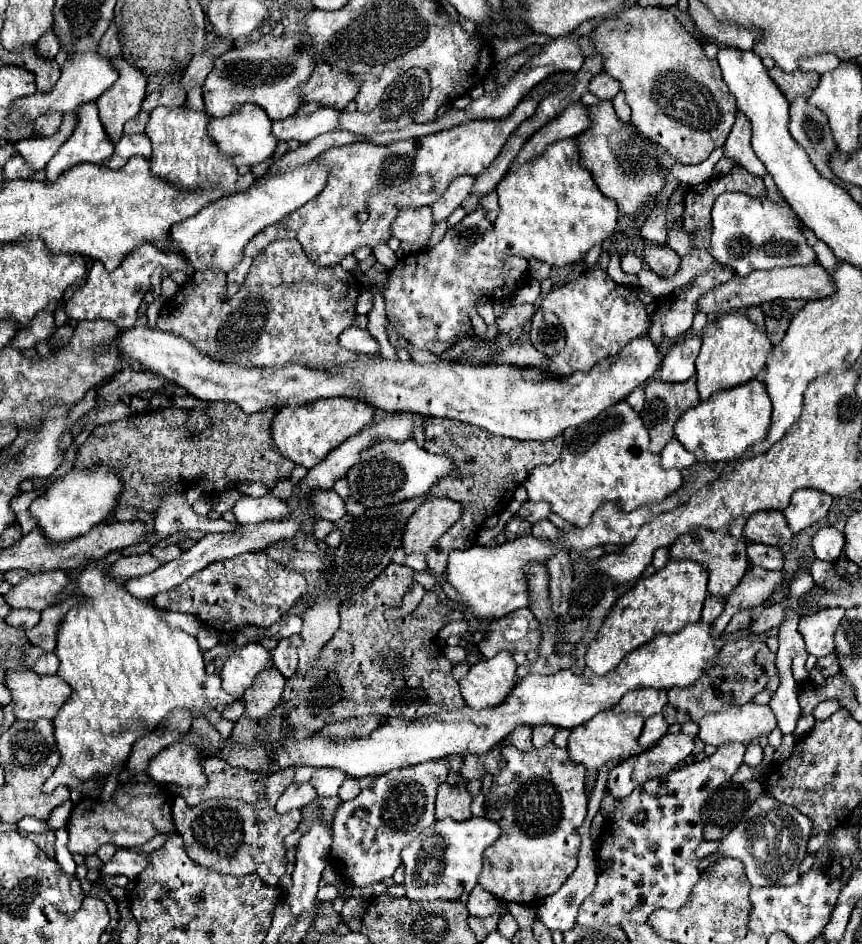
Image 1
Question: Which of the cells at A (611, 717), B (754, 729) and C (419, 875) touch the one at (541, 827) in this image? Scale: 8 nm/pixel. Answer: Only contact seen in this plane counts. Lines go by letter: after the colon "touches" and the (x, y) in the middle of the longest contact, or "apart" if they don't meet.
A: touches (575, 761)
B: apart
C: touches (490, 845)

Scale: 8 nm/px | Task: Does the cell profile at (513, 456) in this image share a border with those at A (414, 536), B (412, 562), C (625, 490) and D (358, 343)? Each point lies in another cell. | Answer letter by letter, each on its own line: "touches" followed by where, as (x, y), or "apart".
A: touches (454, 523)
B: touches (426, 563)
C: touches (549, 464)
D: apart

